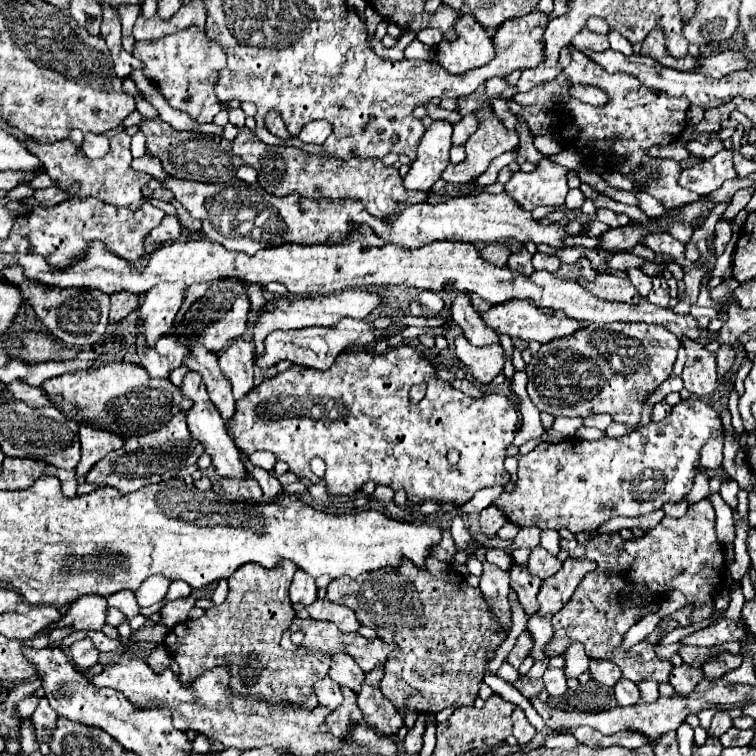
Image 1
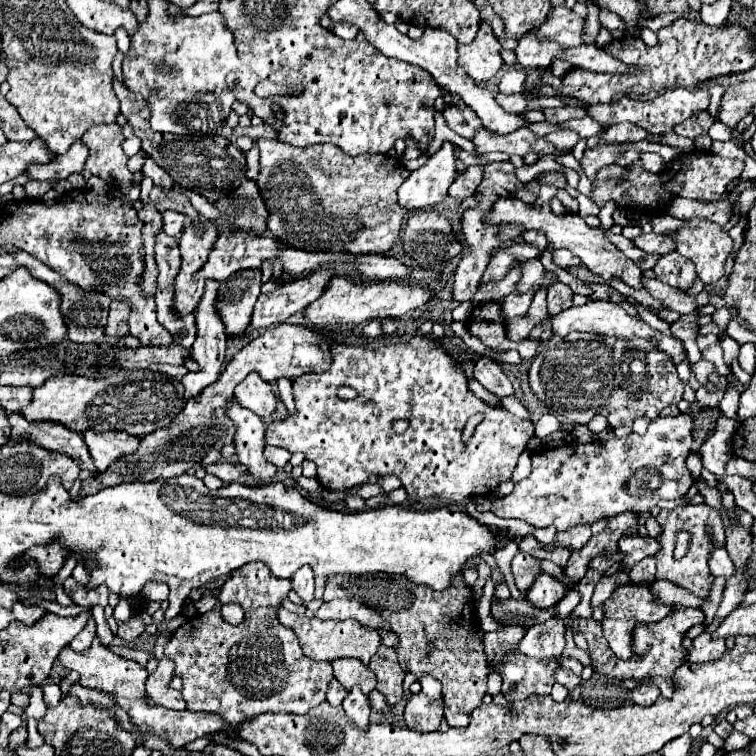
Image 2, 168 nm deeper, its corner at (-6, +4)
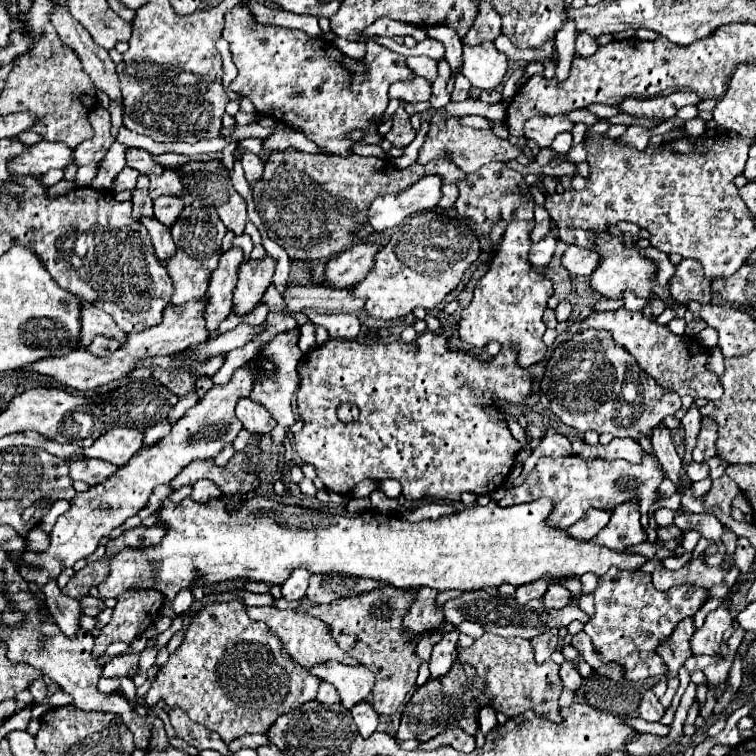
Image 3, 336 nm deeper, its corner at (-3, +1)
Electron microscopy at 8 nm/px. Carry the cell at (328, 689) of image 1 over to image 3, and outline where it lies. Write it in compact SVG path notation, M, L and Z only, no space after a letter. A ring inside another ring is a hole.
M319 683L319 691L317 691L317 701L331 705L331 703L339 703L339 693L335 691L335 687L331 687L329 683Z

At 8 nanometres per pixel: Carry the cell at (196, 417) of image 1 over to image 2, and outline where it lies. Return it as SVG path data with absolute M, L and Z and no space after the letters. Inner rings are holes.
M206 280L206 292L198 304L198 312L196 312L196 328L198 328L198 338L192 346L192 358L198 362L200 370L198 372L188 372L184 378L182 378L182 384L184 384L185 392L184 399L190 400L194 396L198 396L198 392L202 392L204 386L212 384L214 380L218 380L220 372L222 372L222 364L224 364L224 354L226 354L226 330L224 330L224 324L214 308L214 300L216 300L216 290L218 290L218 282L214 280Z

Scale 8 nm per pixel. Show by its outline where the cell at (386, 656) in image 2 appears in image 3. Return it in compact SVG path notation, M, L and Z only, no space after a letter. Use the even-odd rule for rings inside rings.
M385 585L361 595L341 597L331 605L311 605L307 609L307 613L327 623L331 637L347 655L355 657L361 665L375 673L377 681L373 685L373 707L381 715L395 713L405 701L407 693L411 693L415 687L417 669L421 665L415 647L421 635L411 635L411 631L403 627L403 617L407 615L413 599L415 591L399 591Z

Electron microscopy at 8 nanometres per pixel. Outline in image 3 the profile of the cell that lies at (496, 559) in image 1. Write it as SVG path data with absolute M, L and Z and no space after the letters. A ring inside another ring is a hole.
M539 579L539 581L527 583L527 585L523 585L523 587L517 587L515 597L517 597L519 603L527 603L527 601L531 601L531 599L541 599L541 597L545 595L547 587L549 587L547 579Z

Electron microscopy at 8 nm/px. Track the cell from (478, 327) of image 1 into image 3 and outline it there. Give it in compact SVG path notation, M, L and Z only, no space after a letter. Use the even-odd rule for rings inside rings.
M489 163L483 165L479 171L467 175L459 183L455 183L459 189L459 199L455 203L455 209L461 217L471 219L483 233L491 233L487 239L491 241L493 249L503 237L505 225L513 219L531 221L533 219L533 207L535 201L529 193L529 187L521 173L509 169L505 163Z

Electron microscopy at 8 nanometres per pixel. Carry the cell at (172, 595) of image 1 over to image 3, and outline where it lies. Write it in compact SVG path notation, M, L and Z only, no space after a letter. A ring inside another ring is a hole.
M191 588L183 589L172 601L173 610L180 615L190 607L193 601L194 598L192 596Z

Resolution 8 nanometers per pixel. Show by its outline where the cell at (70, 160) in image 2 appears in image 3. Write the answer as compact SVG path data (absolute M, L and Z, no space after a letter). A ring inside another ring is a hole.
M95 107L89 115L91 127L93 127L93 137L83 141L77 149L73 149L75 153L75 163L77 165L89 165L89 163L99 163L103 161L105 153L109 151L109 147L113 145L113 135L111 135L111 121L105 119L105 109L103 107Z

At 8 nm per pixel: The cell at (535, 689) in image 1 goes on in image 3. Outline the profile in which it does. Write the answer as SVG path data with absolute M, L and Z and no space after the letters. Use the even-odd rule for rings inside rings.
M485 633L469 649L459 649L457 659L459 663L475 667L475 679L467 679L467 675L463 675L463 667L459 667L459 663L453 663L447 675L429 679L425 685L421 685L403 709L401 725L397 731L399 741L429 741L431 737L453 727L461 727L467 735L475 737L479 725L477 713L483 705L489 705L495 711L505 713L507 717L517 717L523 711L533 709L539 717L551 719L555 723L563 721L563 717L559 715L559 695L563 689L559 665L553 659L537 665L533 647L527 639L503 639Z

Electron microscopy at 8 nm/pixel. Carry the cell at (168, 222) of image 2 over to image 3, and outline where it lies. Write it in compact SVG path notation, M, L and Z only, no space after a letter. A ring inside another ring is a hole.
M171 195L157 197L155 199L155 217L165 227L171 227L171 223L175 223L175 219L179 217L179 211L183 207L185 207L185 199L183 197L171 197Z

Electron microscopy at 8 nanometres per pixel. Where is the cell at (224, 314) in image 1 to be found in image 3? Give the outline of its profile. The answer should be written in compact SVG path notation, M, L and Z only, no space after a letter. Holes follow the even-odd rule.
M265 255L259 261L247 261L239 271L239 281L233 291L233 307L237 315L247 315L271 285L275 259Z

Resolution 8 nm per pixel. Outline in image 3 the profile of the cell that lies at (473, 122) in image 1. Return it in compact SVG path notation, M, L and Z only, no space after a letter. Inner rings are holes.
M591 105L591 107L587 107L591 113L595 113L597 117L601 117L601 119L611 119L611 117L615 117L615 115L619 115L621 111L619 111L619 107L613 107L613 105Z

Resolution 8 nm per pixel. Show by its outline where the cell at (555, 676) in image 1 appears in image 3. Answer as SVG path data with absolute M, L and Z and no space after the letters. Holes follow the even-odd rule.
M567 659L567 661L561 665L561 681L563 681L563 687L573 689L573 691L577 691L577 689L581 687L581 675L579 675L579 671L577 671L575 661L569 661L569 659Z

